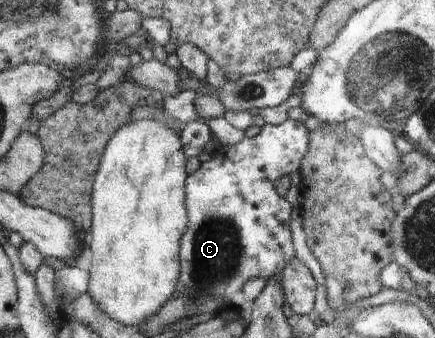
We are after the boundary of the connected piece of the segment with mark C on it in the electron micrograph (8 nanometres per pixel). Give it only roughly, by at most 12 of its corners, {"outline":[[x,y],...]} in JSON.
{"outline":[[301,121],[219,145],[188,175],[177,292],[230,298],[295,257],[276,179]]}

